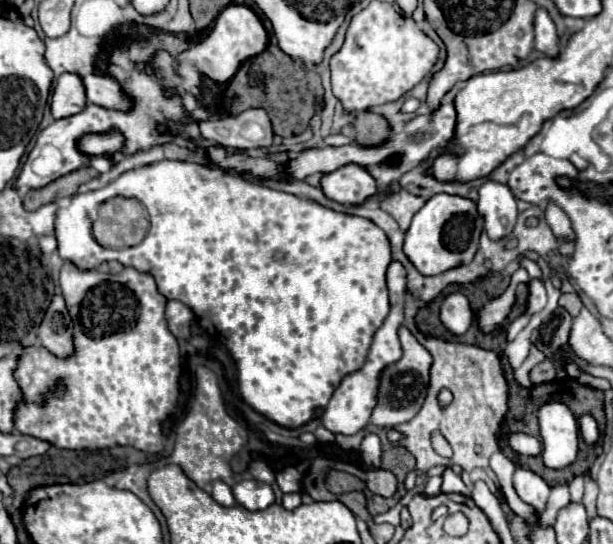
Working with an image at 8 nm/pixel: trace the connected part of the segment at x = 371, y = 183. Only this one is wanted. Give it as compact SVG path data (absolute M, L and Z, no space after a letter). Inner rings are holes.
M347 165L321 179L323 193L341 205L363 205L377 193L377 183L367 169Z

